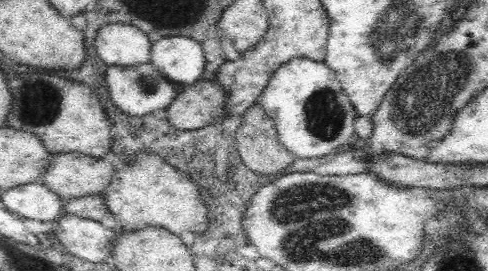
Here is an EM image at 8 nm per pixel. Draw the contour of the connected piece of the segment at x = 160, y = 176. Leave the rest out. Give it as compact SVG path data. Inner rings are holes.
M140 153L134 156L126 171L116 171L102 196L116 224L124 232L162 227L177 236L184 231L201 236L210 229L209 208L201 200L197 186L188 175L167 165L158 155Z

